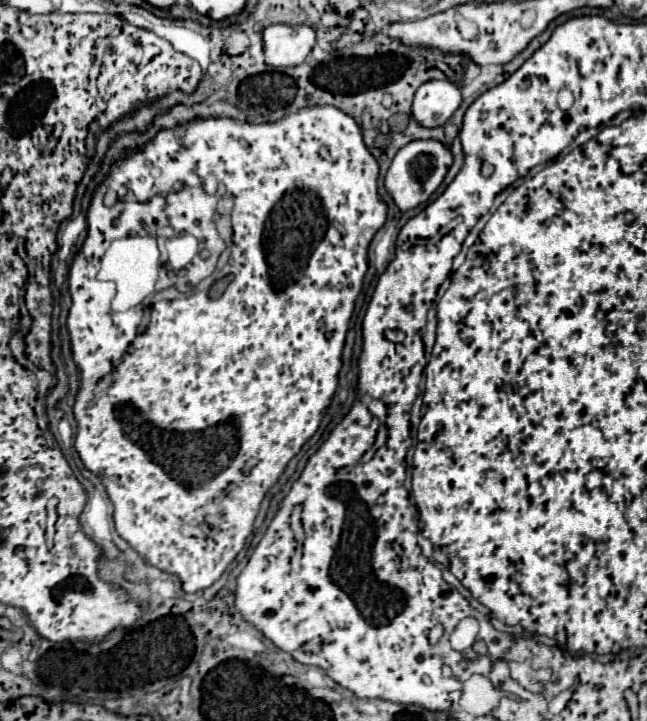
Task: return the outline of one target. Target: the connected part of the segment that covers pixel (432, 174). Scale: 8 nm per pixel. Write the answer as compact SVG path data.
M411 141L403 149L397 151L397 155L391 161L391 167L385 175L385 189L395 201L399 211L413 209L421 203L425 203L431 193L437 191L437 187L443 183L443 177L447 169L451 167L453 157L451 151L439 143L439 141Z

